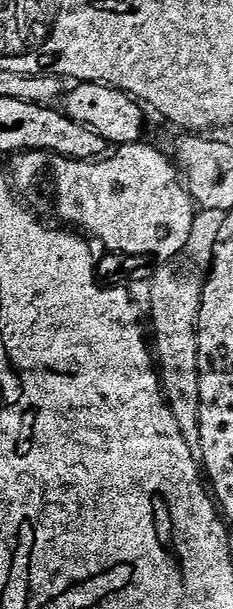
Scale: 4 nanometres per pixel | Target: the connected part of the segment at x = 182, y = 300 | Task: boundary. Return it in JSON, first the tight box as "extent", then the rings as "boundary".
{"extent":[148,261,205,445],"boundary":[[[164,261],[159,264],[160,267],[152,275],[152,288],[148,291],[148,307],[152,310],[152,327],[150,323],[150,329],[156,333],[156,339],[154,335],[154,349],[158,354],[158,369],[162,382],[164,384],[164,392],[168,397],[168,403],[172,406],[172,412],[174,413],[176,420],[178,421],[180,428],[182,429],[184,436],[188,438],[188,442],[196,445],[200,442],[200,370],[198,369],[198,321],[200,320],[200,306],[202,305],[202,293],[204,292],[205,280],[200,279],[200,275],[191,267],[188,263],[180,263],[184,261]]]}

